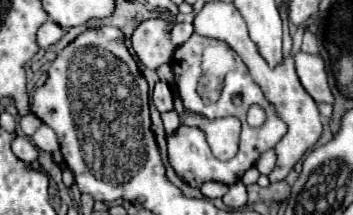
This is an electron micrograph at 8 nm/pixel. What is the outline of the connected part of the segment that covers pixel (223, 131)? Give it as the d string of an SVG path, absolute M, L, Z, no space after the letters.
M178 95L174 97L174 107L180 115L180 121L186 125L196 125L206 133L206 139L210 143L210 149L214 153L214 157L226 161L232 155L236 155L236 143L240 141L240 121L232 119L232 117L222 117L222 119L202 119L198 115L186 113L182 107L182 101L178 99Z

